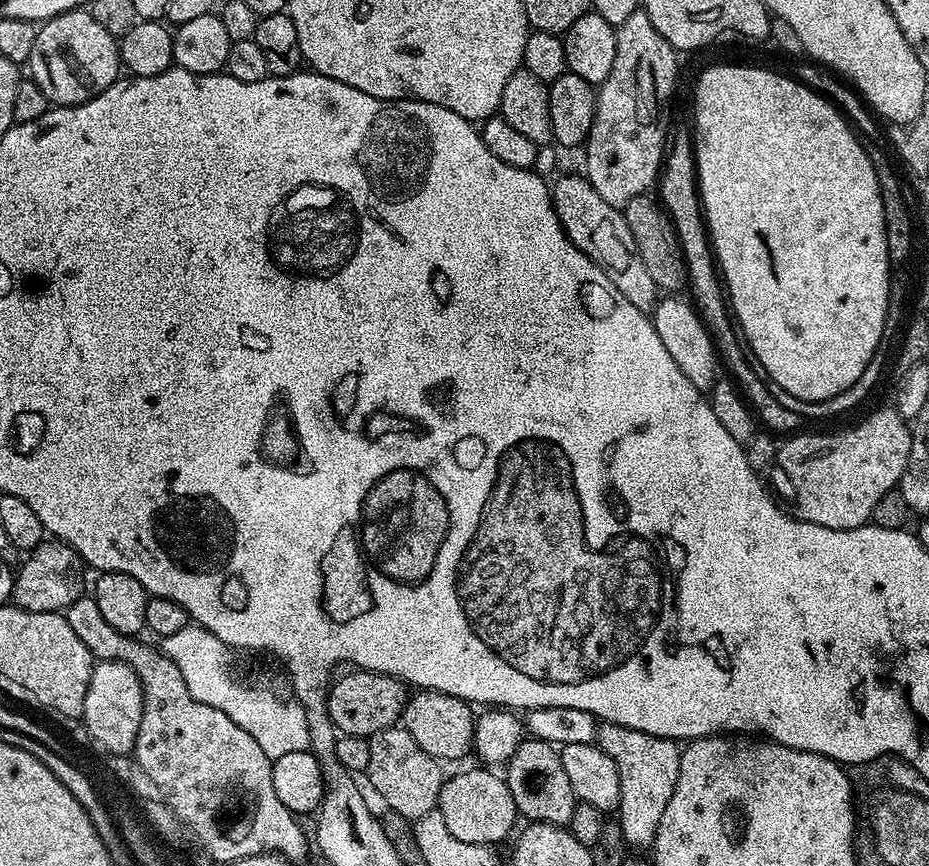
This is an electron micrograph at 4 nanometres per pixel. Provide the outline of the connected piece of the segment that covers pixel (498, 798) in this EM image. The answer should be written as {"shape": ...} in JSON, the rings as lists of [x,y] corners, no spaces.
{"shape":[[[487,767],[468,768],[465,772],[460,772],[457,776],[449,775],[444,781],[440,791],[440,802],[438,809],[442,814],[442,819],[446,822],[446,827],[450,834],[462,842],[497,846],[512,832],[512,827],[518,821],[518,813],[514,806],[514,794],[510,794],[510,786],[503,775],[498,771],[489,770]]]}

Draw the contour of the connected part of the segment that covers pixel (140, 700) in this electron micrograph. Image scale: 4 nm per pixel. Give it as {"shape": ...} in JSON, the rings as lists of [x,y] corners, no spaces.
{"shape":[[[117,660],[95,663],[83,708],[82,723],[94,744],[96,742],[102,746],[109,755],[129,755],[135,749],[141,716],[144,713],[144,694],[132,667]]]}

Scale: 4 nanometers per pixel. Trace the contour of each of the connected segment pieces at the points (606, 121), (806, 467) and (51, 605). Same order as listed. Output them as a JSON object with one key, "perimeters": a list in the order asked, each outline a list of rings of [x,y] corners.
{"perimeters":[[[[637,10],[634,14],[630,14],[630,18],[626,18],[626,22],[622,22],[616,28],[616,49],[614,50],[614,70],[610,70],[610,74],[606,78],[606,82],[599,85],[596,93],[596,113],[594,114],[594,122],[590,126],[590,134],[586,141],[586,149],[588,153],[584,156],[584,164],[588,167],[586,171],[586,179],[594,186],[594,190],[598,190],[598,194],[602,194],[602,198],[606,198],[606,202],[617,206],[623,206],[632,201],[635,196],[643,196],[649,191],[648,188],[657,183],[658,177],[662,171],[662,161],[666,156],[666,141],[670,136],[670,128],[668,132],[668,103],[672,100],[672,91],[676,88],[676,56],[677,49],[670,46],[670,42],[666,42],[666,38],[662,38],[662,34],[658,34],[658,30],[654,30],[654,22],[650,22],[648,15],[643,10]]],[[[888,406],[870,413],[861,424],[856,424],[845,432],[836,432],[833,436],[789,435],[785,439],[788,441],[779,445],[776,464],[792,483],[792,492],[796,495],[795,511],[799,519],[827,528],[860,528],[869,523],[874,506],[878,506],[878,498],[899,485],[902,470],[906,470],[906,458],[910,458],[911,433],[909,421],[895,407]]],[[[55,538],[45,539],[43,544],[27,553],[28,561],[19,565],[12,582],[11,603],[28,612],[60,612],[67,610],[76,600],[85,595],[84,572],[86,565],[80,554],[68,544]]]]}

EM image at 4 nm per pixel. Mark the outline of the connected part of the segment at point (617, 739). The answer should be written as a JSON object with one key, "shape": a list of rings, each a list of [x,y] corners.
{"shape":[[[601,723],[596,729],[597,748],[602,749],[618,766],[620,779],[620,806],[616,816],[620,836],[630,845],[647,849],[656,837],[662,814],[674,794],[680,769],[681,745],[642,730],[630,730],[626,726]]]}

